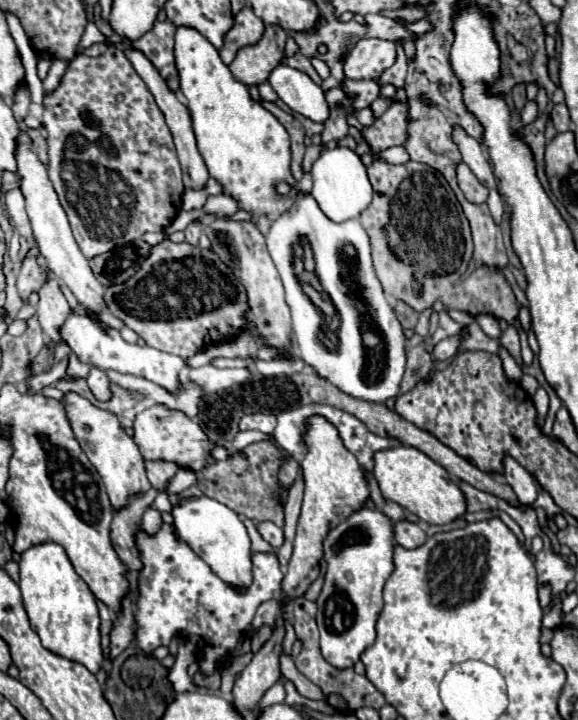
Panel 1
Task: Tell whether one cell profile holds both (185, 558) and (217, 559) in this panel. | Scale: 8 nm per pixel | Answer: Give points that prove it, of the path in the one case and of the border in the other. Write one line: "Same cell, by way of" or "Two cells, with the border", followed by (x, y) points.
Two cells, with the border (176, 533), (202, 561), (205, 561), (210, 566), (210, 569), (226, 585), (229, 585)

